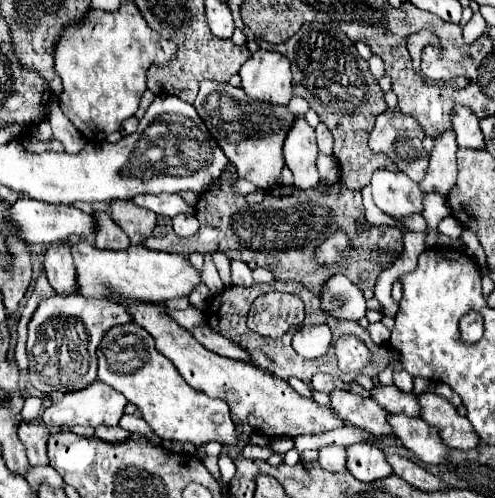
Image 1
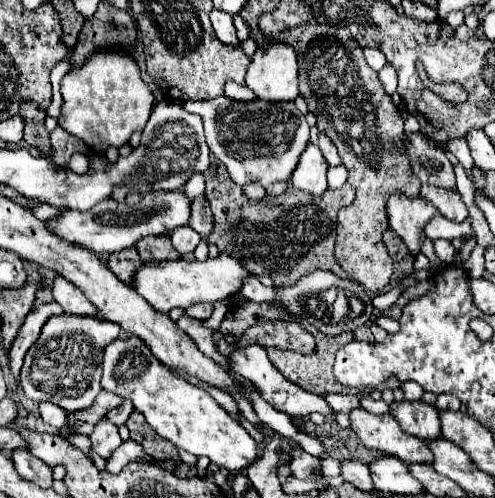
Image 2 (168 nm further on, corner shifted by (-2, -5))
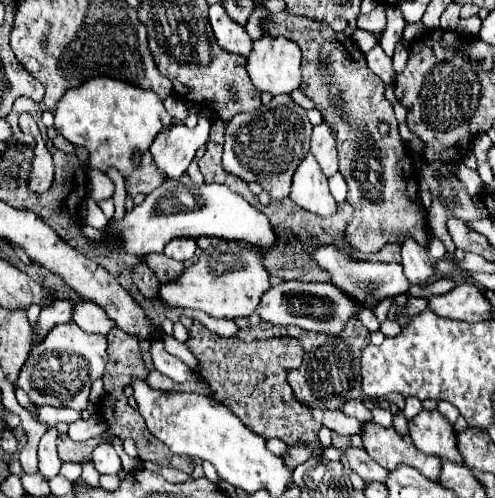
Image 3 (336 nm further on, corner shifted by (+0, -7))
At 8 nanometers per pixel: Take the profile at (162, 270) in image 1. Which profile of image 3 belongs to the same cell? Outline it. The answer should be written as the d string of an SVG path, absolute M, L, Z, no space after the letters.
M219 241L213 245L213 253L201 253L199 261L185 267L183 275L175 283L161 285L159 301L165 307L179 307L179 309L199 309L217 319L239 319L249 317L265 291L271 289L269 273L263 267L263 255L243 247L241 243Z

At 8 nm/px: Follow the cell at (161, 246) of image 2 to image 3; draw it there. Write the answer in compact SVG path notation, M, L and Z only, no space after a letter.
M163 253L161 255L147 255L145 263L149 265L149 269L157 275L157 279L161 283L175 281L183 273L183 269L185 269L183 263L179 263L175 259L167 259Z

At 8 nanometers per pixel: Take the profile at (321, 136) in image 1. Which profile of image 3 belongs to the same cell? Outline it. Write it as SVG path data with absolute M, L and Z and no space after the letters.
M323 121L313 127L311 135L311 149L309 149L317 163L321 165L321 171L331 177L337 173L337 141L335 141L335 131Z

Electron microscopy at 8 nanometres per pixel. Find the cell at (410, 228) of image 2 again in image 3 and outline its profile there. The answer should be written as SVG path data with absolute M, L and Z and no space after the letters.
M407 239L401 247L401 257L403 257L401 265L403 265L405 277L411 285L425 287L425 285L431 283L429 279L435 275L435 271L433 271L427 249L419 247L413 239Z

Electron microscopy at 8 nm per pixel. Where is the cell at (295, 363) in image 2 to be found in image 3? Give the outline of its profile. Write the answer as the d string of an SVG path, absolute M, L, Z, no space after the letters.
M351 319L341 335L321 335L321 333L309 333L299 327L277 327L267 321L261 321L257 327L247 327L237 333L239 341L251 343L257 339L269 339L269 337L295 337L301 341L301 347L305 351L303 355L303 367L299 367L295 373L289 373L289 383L295 393L295 397L307 405L307 407L319 407L319 409L341 409L345 401L349 399L361 399L365 401L367 395L361 389L361 375L359 375L359 361L361 351L369 345L369 329L361 325L357 319Z

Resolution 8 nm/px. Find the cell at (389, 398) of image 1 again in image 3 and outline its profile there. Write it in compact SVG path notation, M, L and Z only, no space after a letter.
M423 409L415 419L409 419L409 431L419 451L441 459L449 459L457 465L463 463L463 457L457 449L457 433L453 425L437 409Z

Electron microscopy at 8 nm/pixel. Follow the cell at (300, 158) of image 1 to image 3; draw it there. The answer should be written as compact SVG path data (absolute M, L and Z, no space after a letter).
M311 153L297 167L289 197L305 211L311 211L319 217L329 217L337 211L337 203L327 187L327 177L319 171L319 163L315 163Z

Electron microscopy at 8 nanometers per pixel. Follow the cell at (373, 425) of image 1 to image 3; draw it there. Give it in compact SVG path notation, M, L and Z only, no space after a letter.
M367 423L367 431L363 431L363 443L367 453L385 469L395 471L399 465L411 465L421 471L427 479L439 481L441 459L431 455L423 455L409 437L401 437L395 429L385 429L375 423Z

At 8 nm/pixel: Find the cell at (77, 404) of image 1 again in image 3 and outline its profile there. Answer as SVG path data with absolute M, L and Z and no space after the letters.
M109 443L99 445L95 449L95 453L93 453L93 465L99 471L99 475L119 475L119 471L123 469L119 455L115 453L115 449Z

